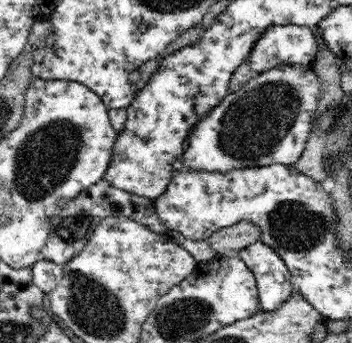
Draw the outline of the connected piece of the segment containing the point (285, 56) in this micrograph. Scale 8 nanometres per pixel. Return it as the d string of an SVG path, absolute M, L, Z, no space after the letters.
M292 24L274 26L260 37L246 62L258 74L278 66L296 64L304 70L312 70L318 41L313 28Z

